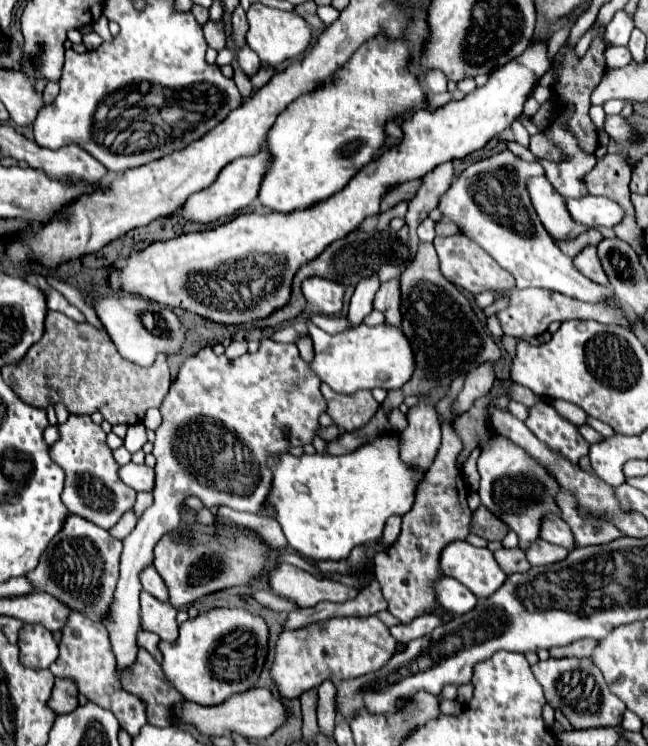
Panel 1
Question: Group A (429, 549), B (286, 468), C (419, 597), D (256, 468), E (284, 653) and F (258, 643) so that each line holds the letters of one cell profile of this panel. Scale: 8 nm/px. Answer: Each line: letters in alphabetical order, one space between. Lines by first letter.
A C
B
D
E
F

